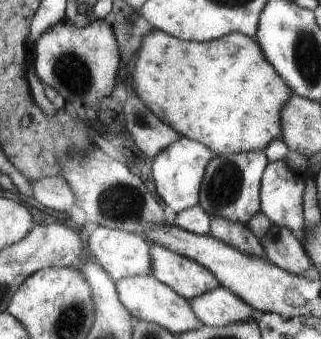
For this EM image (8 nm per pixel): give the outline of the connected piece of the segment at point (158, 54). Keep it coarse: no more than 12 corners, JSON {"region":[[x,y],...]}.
{"region":[[153,29],[126,80],[218,155],[268,148],[293,95],[257,38]]}

